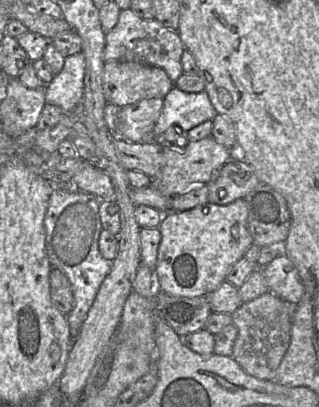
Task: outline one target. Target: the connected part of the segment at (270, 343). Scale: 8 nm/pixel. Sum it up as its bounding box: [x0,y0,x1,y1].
[232,291,292,381]

